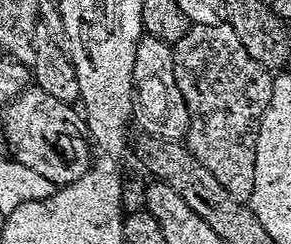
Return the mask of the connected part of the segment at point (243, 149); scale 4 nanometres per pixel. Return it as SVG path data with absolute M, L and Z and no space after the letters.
M226 22L222 24L197 24L191 26L183 38L173 44L175 54L175 77L183 100L189 110L189 126L185 143L187 149L229 190L233 198L247 202L253 194L253 174L255 173L255 151L259 123L269 106L272 73L257 58L249 55L249 50L241 46L237 30Z

